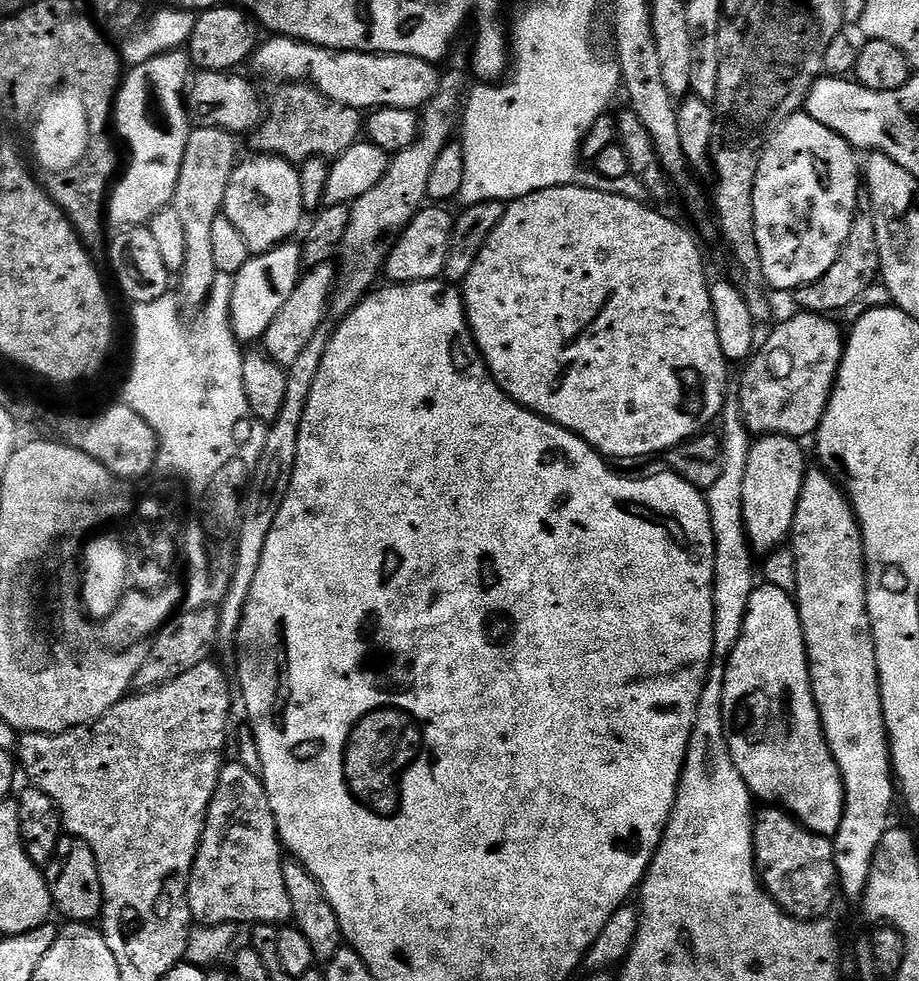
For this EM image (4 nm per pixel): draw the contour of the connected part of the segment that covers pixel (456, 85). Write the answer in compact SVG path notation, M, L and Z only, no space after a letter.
M444 72L440 78L440 88L434 98L425 104L420 116L420 137L406 150L395 153L389 159L386 174L382 182L371 190L366 190L362 198L352 201L350 205L350 226L346 226L346 238L342 245L342 259L336 286L332 289L330 308L337 317L343 318L360 305L360 301L377 287L376 275L382 272L382 252L376 247L387 232L396 234L410 223L428 200L426 182L430 182L430 173L434 171L434 162L438 154L453 139L462 119L462 93L464 76L460 72Z

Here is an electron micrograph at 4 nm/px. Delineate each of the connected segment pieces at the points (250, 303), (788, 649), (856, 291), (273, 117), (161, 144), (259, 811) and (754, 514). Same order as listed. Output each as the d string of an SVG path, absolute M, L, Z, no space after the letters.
M299 243L280 244L274 250L253 255L251 260L238 270L234 278L234 294L230 298L230 318L236 339L241 345L252 346L263 341L270 322L274 322L278 310L286 306L290 294L302 275L302 248Z
M761 583L750 594L742 634L726 666L722 702L728 749L738 774L742 774L753 797L757 801L765 800L765 805L783 808L819 836L835 837L844 817L844 778L824 736L820 711L812 693L808 647L804 641L800 609L786 590Z
M860 210L850 226L850 238L846 238L838 258L834 258L834 266L830 266L830 270L826 270L826 274L814 283L797 288L794 299L805 312L840 314L846 306L850 306L850 302L862 298L862 294L866 294L866 290L870 290L870 286L880 279L880 251L874 218L871 211Z
M288 82L277 88L280 89L273 94L272 101L267 101L266 115L260 127L251 137L256 147L253 149L269 156L280 156L299 166L315 156L340 156L361 139L366 128L361 109L334 102L308 82Z
M184 50L167 52L127 69L114 101L114 128L128 143L129 164L115 181L106 209L107 219L120 224L116 226L147 225L158 210L171 205L190 131L186 89L193 72L194 65Z
M225 763L208 807L206 826L188 883L193 921L200 926L287 925L292 920L292 903L290 894L286 894L283 869L282 841L263 779L246 770L242 763Z
M762 436L753 443L748 455L742 506L748 542L757 553L774 552L789 543L806 475L804 452L800 444L799 439L791 436Z

